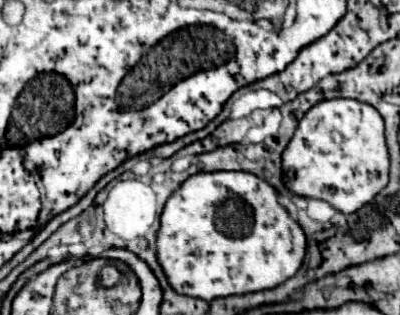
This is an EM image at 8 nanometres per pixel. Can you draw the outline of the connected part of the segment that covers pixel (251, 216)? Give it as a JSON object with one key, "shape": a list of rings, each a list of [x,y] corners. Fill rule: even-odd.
{"shape":[[[215,171],[215,173],[197,173],[191,175],[175,195],[171,195],[165,203],[163,215],[161,215],[161,227],[157,233],[157,259],[171,283],[171,287],[181,293],[181,295],[189,295],[189,297],[199,297],[199,299],[217,299],[217,297],[229,297],[229,295],[241,295],[241,293],[255,293],[255,291],[265,291],[265,289],[273,289],[281,283],[285,283],[287,279],[291,279],[297,269],[303,265],[305,259],[305,251],[307,251],[307,239],[305,239],[305,231],[297,225],[297,221],[293,221],[287,213],[285,207],[281,207],[279,203],[279,195],[275,191],[273,185],[269,185],[267,181],[259,179],[253,173],[245,173],[245,171]]]}

